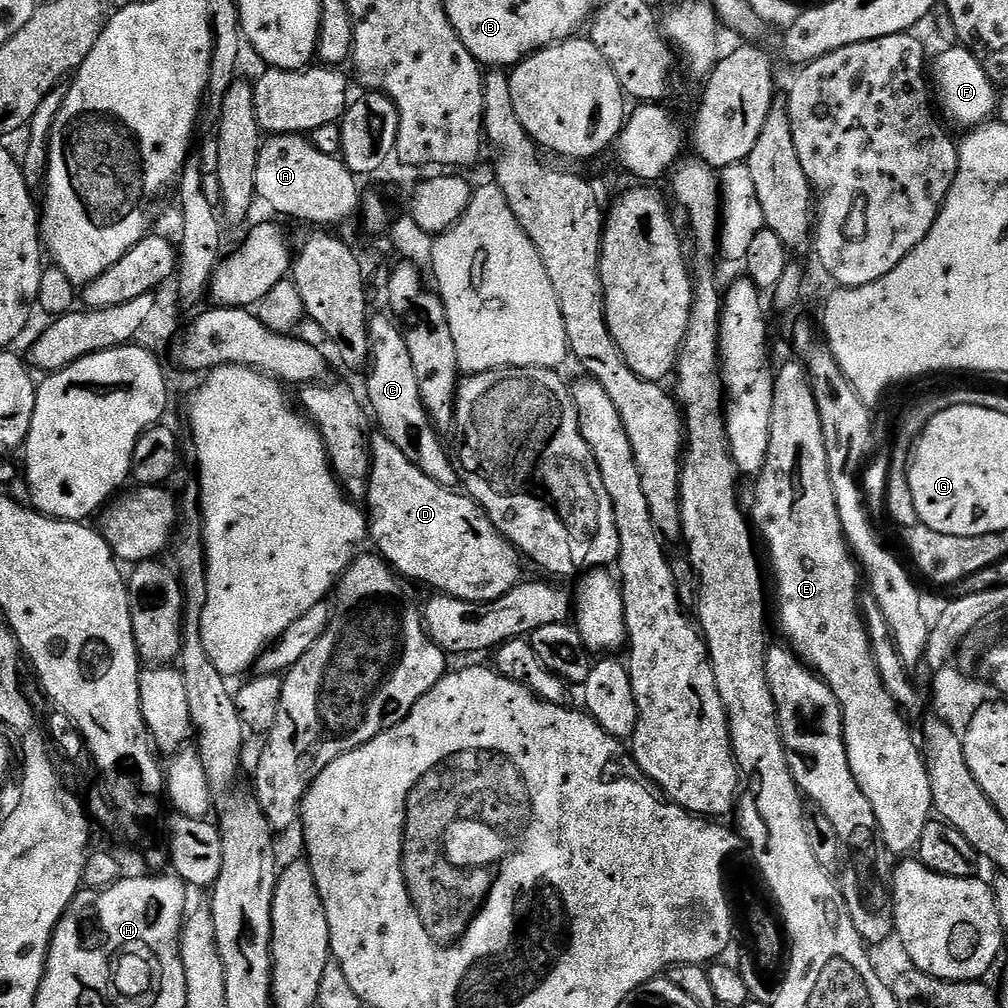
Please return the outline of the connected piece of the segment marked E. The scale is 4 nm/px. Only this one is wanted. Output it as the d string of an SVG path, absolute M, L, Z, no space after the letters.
M793 362L781 368L779 365L775 377L770 454L766 454L766 466L762 466L760 475L754 480L756 497L752 500L752 512L750 508L750 524L768 547L768 560L772 563L772 576L776 579L780 628L789 640L785 641L816 675L827 682L834 698L838 698L844 715L844 741L854 782L858 782L862 794L866 794L866 799L870 801L874 818L878 818L885 848L893 857L904 858L919 849L922 830L930 823L934 812L928 766L921 745L917 739L915 742L908 729L909 721L883 685L871 652L870 638L861 615L862 574L844 539L842 522L838 518L838 506L826 462L822 418L818 414L818 402L814 402L808 371L803 364Z

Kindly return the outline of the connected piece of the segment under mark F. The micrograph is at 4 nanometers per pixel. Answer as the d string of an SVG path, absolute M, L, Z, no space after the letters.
M963 46L945 47L941 52L941 56L930 64L930 84L934 89L939 111L942 116L944 111L943 119L949 125L957 124L963 130L979 128L996 108L997 87L986 78L986 72L969 49Z

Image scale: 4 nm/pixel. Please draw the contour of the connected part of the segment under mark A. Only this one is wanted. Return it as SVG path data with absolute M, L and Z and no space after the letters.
M300 134L269 135L260 145L256 194L280 216L305 220L308 226L344 224L362 208L362 191L357 177L344 165L343 159L322 154L311 139Z

